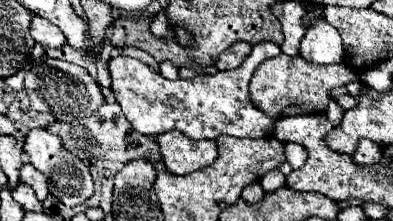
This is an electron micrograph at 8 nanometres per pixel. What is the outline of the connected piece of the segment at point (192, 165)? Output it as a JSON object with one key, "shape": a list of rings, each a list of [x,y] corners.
{"shape":[[[168,131],[164,135],[158,135],[156,143],[160,147],[160,155],[166,169],[174,175],[188,175],[192,171],[204,169],[212,165],[218,157],[216,141],[194,141],[180,131]]]}

